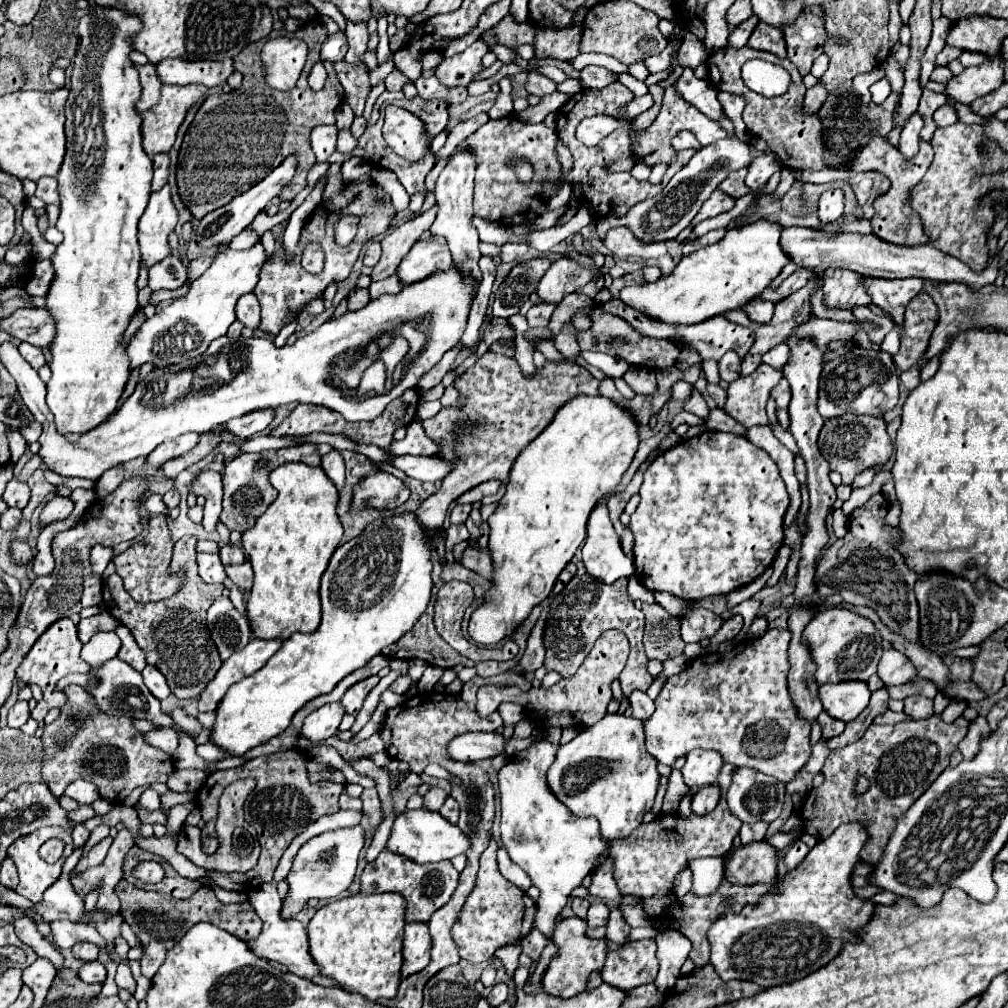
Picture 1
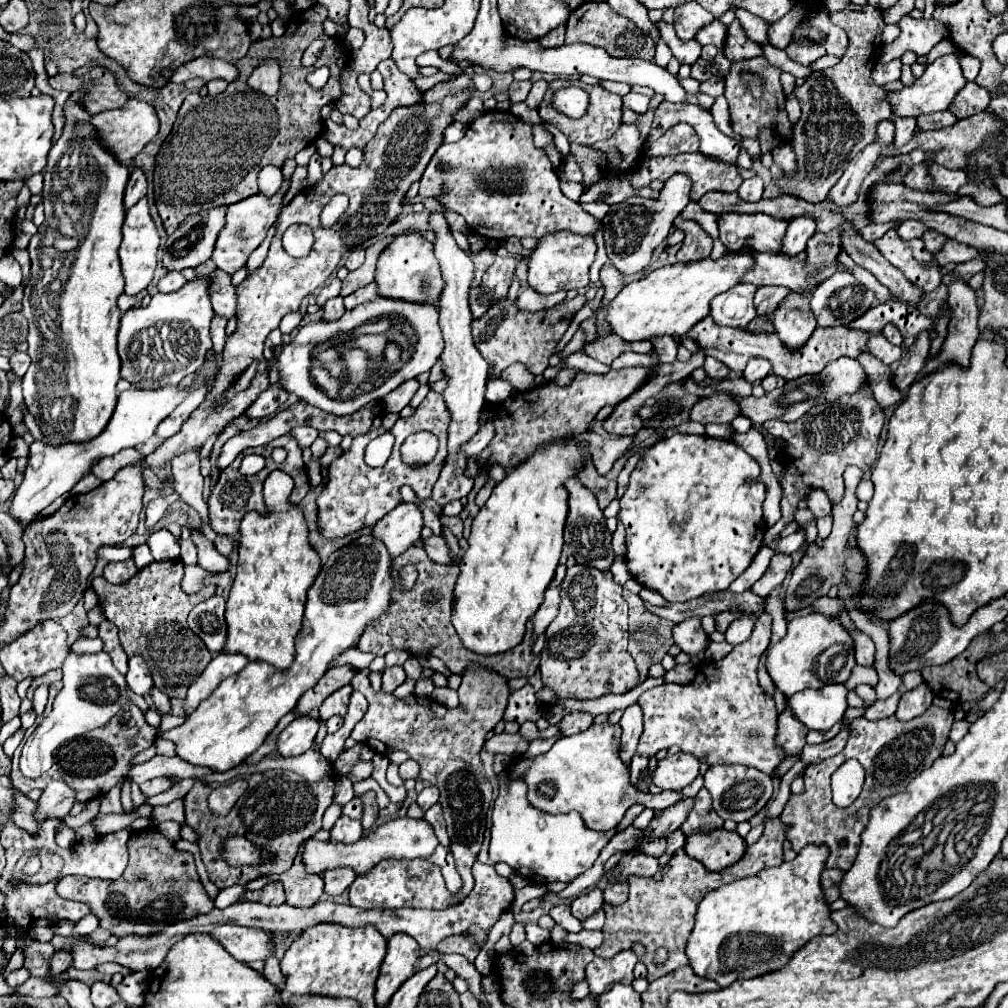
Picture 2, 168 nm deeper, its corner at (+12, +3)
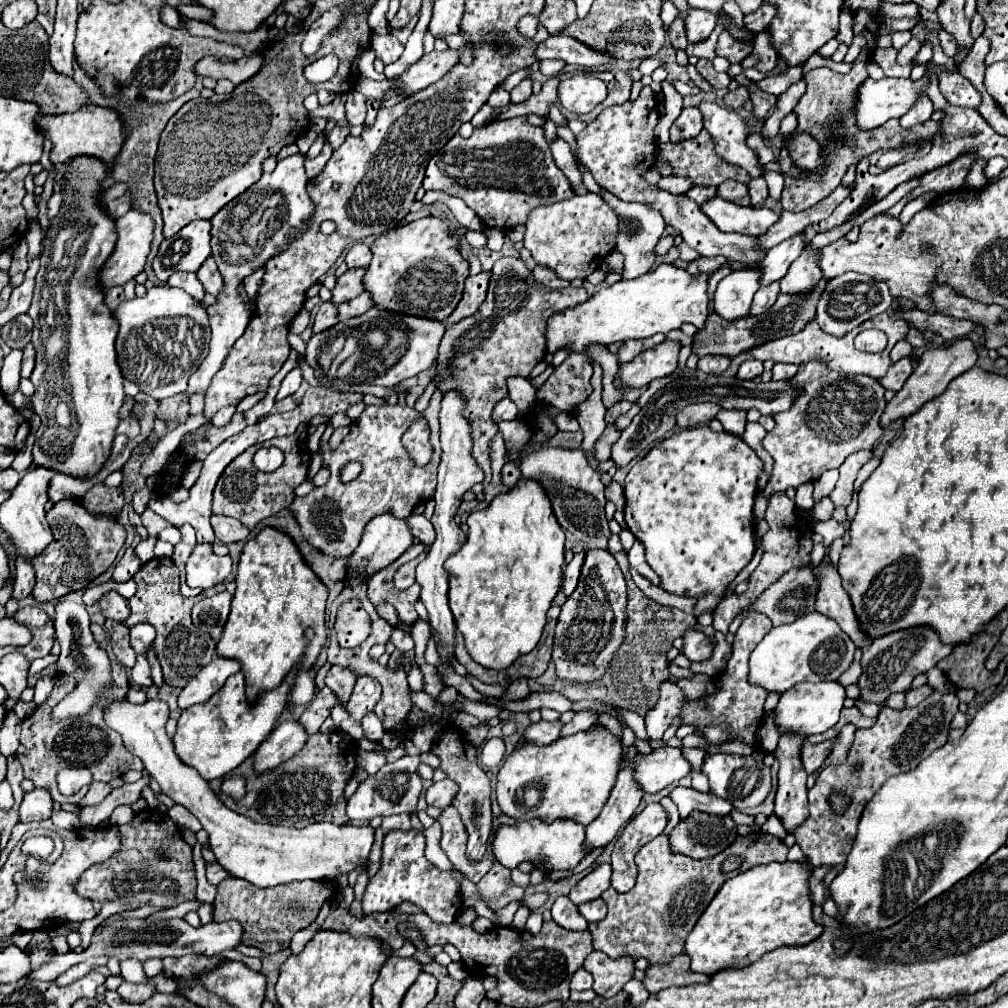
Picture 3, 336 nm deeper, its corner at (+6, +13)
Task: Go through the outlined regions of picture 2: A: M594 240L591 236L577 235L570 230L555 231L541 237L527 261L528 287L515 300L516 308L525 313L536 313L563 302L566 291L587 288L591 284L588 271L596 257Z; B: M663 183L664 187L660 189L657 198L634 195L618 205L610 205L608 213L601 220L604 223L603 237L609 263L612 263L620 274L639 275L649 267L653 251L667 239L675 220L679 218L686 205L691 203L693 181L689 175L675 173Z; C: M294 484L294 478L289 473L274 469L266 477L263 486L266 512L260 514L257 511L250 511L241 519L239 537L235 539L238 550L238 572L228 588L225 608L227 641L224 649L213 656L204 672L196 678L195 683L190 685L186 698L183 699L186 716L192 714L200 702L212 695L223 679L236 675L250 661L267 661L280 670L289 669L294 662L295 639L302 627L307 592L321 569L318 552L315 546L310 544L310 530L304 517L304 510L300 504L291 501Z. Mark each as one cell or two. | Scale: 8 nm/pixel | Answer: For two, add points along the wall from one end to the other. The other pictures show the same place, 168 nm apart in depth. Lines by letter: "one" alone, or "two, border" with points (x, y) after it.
A: two, border (528, 286), (542, 294), (561, 289), (565, 292)
B: one
C: two, border (223, 650), (237, 651), (244, 654), (250, 660)

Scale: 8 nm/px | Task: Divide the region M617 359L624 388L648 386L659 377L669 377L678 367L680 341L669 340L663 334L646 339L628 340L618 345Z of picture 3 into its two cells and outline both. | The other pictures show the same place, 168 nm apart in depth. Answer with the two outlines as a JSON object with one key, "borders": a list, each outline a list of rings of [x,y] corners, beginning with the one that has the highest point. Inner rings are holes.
{"borders":[[[[663,334],[653,335],[646,339],[628,340],[625,343],[618,345],[617,359],[619,364],[626,364],[633,361],[638,355],[652,348],[652,346],[664,342],[667,339]]],[[[669,340],[652,346],[633,361],[621,364],[621,384],[624,388],[641,388],[648,386],[659,377],[669,377],[678,367],[678,353],[683,345],[680,341]]]]}

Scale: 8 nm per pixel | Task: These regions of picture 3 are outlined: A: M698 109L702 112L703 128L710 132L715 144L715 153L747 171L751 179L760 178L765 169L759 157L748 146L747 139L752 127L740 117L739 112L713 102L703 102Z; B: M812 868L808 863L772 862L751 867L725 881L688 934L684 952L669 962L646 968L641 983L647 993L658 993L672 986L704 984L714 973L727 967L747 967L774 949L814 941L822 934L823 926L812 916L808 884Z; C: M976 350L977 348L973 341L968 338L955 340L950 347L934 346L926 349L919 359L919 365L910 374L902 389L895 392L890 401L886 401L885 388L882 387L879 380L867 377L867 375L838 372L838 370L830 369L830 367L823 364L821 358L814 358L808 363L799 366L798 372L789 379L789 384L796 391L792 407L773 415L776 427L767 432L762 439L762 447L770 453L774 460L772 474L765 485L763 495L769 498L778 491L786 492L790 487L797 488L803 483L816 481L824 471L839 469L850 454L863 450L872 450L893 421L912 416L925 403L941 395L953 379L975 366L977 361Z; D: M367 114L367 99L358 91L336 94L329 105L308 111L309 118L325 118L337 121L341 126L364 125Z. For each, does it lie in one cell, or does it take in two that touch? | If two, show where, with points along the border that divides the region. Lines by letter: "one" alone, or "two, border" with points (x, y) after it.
A: one
B: two, border (684, 952), (689, 957), (689, 967), (692, 970), (710, 976)
C: two, border (887, 401), (880, 415), (880, 425), (885, 430)
D: two, border (347, 94), (344, 113), (346, 122), (349, 125)

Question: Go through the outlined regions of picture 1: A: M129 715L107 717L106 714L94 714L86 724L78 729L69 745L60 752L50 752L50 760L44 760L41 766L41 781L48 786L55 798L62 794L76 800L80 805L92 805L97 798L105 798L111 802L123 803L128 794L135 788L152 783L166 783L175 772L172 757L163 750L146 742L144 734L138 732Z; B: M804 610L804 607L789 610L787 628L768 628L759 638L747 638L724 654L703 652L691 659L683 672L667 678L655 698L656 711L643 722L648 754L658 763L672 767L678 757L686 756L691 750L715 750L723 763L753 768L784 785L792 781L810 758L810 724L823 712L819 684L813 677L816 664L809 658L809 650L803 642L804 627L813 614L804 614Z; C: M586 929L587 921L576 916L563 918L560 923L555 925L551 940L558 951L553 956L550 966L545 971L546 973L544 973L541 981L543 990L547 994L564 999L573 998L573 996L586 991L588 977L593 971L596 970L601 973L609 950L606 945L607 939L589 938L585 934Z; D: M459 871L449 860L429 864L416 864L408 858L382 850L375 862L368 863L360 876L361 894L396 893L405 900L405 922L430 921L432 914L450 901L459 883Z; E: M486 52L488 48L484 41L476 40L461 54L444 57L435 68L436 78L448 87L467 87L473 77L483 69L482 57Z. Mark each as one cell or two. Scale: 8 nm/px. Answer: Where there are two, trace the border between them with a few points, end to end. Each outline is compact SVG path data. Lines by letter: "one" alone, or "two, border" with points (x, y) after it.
A: two, border (63, 793), (63, 790), (72, 781), (78, 778), (85, 778), (94, 784), (100, 796)
B: two, border (786, 628), (791, 633), (787, 647), (788, 695), (796, 714), (810, 723)
C: one
D: one
E: one

